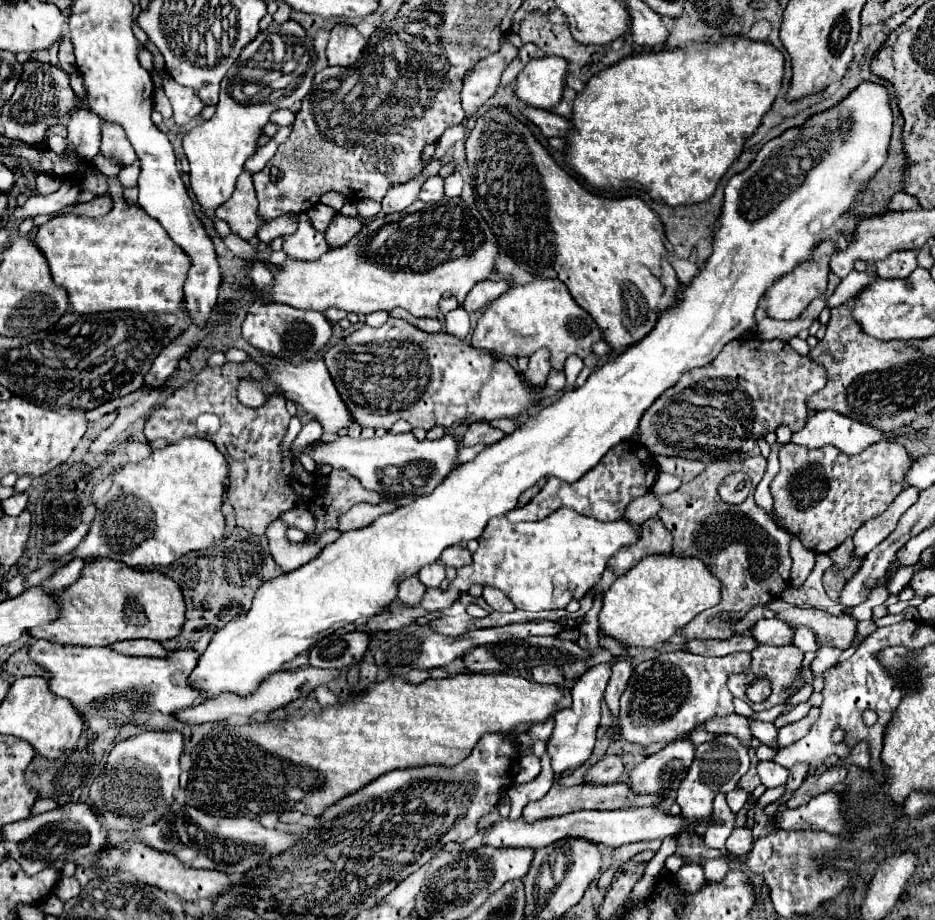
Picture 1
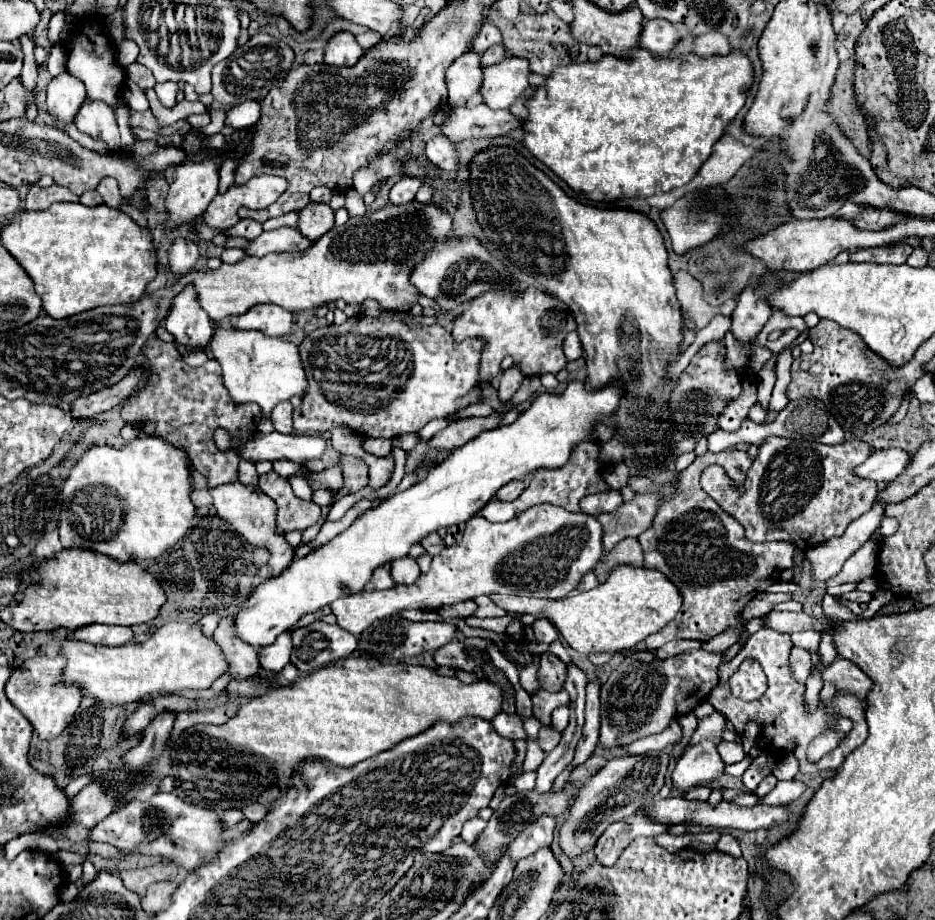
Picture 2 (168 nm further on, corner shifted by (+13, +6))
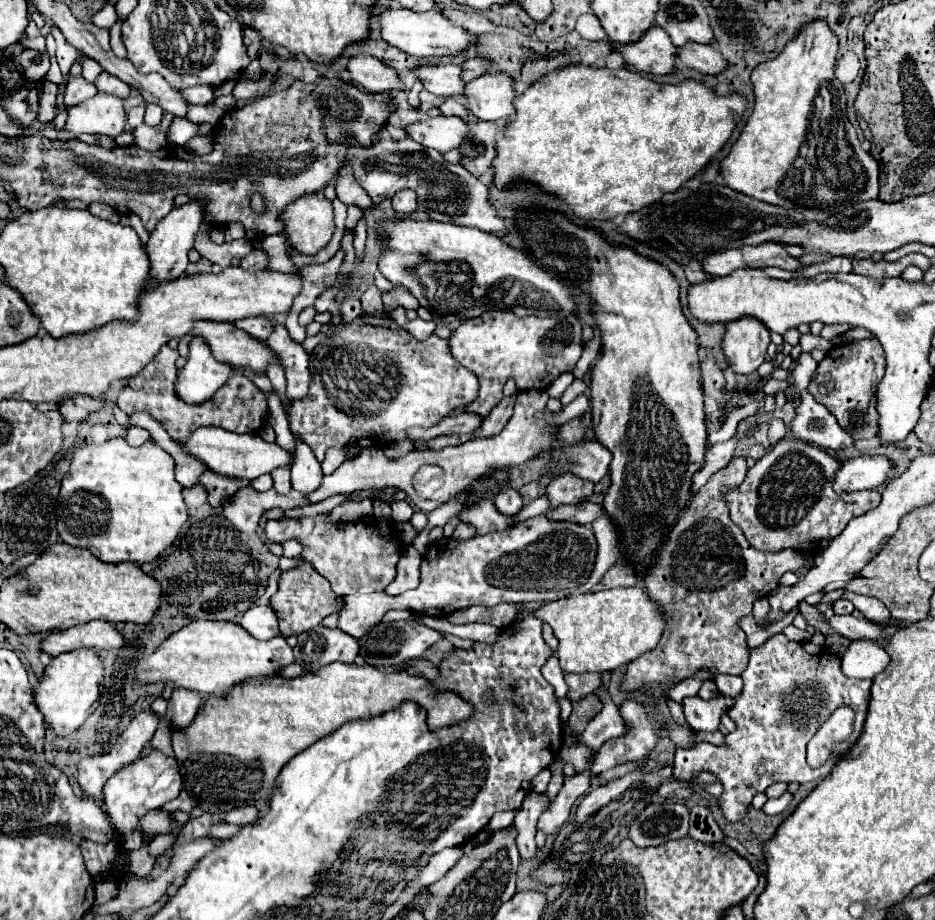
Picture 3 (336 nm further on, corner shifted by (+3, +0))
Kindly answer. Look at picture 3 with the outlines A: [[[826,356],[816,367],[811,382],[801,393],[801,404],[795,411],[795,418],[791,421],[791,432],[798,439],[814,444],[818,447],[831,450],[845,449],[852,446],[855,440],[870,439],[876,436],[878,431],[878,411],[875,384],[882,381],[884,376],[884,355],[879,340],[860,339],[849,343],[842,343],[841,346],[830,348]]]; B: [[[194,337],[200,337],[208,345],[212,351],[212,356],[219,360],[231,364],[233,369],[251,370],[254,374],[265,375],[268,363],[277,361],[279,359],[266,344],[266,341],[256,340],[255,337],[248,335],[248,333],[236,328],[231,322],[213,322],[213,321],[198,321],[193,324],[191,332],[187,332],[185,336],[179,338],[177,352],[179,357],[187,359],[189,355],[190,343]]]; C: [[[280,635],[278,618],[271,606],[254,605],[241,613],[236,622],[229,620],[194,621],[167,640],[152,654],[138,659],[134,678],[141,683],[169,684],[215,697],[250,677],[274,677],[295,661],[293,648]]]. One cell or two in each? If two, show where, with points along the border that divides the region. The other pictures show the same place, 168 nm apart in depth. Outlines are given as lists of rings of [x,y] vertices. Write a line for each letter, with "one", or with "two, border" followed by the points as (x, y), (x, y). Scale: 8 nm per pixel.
A: two, border (807, 389), (835, 417), (836, 422), (854, 440)
B: one
C: two, border (236, 621), (258, 639), (264, 640), (279, 635)

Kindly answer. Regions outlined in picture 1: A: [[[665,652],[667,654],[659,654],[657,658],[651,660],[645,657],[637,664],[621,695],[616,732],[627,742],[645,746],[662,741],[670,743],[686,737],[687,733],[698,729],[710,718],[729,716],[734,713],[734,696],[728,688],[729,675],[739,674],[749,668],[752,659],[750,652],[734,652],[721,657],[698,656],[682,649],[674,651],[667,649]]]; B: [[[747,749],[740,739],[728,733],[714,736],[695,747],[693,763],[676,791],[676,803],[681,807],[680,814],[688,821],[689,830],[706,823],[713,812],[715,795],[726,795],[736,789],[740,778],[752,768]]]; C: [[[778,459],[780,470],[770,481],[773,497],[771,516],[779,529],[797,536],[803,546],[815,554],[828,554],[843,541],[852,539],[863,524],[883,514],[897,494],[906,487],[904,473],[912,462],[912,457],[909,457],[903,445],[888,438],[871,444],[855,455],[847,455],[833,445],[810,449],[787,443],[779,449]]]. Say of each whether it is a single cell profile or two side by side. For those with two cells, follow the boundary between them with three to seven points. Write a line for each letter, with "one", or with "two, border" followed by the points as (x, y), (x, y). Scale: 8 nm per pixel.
A: one
B: one
C: one

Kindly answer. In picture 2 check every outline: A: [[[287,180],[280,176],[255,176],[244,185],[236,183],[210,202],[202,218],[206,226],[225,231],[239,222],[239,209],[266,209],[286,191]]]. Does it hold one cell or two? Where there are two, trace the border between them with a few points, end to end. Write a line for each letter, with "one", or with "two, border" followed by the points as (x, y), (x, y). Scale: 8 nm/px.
A: one

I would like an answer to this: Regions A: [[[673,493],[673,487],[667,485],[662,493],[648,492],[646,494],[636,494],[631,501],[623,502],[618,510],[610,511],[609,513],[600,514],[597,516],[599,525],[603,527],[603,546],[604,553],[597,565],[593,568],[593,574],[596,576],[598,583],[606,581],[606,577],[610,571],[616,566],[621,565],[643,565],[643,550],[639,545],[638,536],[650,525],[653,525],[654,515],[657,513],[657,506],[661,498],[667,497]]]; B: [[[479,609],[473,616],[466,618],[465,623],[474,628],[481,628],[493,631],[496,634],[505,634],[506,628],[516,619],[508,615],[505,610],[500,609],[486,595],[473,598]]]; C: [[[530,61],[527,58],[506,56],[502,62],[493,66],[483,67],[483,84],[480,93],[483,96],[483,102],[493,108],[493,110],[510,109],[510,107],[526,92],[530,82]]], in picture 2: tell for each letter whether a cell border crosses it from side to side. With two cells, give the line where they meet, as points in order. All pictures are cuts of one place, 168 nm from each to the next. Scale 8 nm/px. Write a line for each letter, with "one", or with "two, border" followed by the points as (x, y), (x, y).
A: two, border (637, 538), (635, 536), (625, 537), (604, 553)
B: two, border (507, 613), (502, 616), (483, 616), (481, 618), (473, 616)
C: one

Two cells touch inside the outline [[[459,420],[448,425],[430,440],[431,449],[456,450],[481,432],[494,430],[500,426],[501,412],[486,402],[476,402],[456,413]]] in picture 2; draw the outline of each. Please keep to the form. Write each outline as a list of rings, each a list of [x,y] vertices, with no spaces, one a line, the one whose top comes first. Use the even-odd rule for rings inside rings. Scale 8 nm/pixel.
[[[476,402],[476,404],[471,404],[467,408],[462,408],[455,416],[459,419],[470,418],[470,417],[488,417],[495,414],[497,410],[492,408],[490,404],[486,402]]]
[[[501,412],[488,417],[470,417],[459,419],[448,425],[437,434],[434,434],[430,440],[431,449],[446,449],[448,451],[456,450],[463,444],[466,444],[472,438],[477,438],[481,432],[494,430],[500,426]]]

